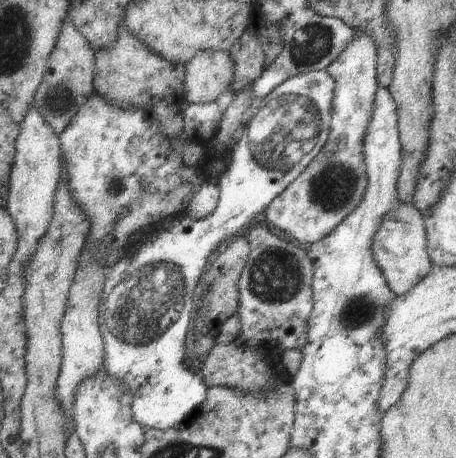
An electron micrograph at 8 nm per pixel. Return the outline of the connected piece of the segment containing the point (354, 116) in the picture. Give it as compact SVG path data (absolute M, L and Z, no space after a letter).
M362 30L347 46L347 49L328 67L327 71L335 78L336 90L334 114L332 115L329 140L319 155L309 164L306 171L295 180L281 196L266 209L264 223L271 222L285 232L295 242L319 243L333 233L364 200L368 188L368 173L365 159L365 140L371 120L374 118L376 95L380 85L378 80L378 45L373 37Z

